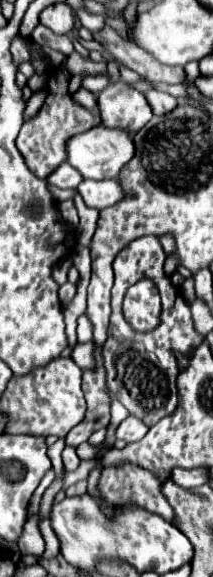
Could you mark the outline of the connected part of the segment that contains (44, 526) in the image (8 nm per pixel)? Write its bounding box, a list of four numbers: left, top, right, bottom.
[39,518,59,559]

